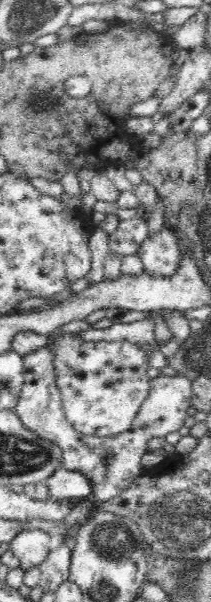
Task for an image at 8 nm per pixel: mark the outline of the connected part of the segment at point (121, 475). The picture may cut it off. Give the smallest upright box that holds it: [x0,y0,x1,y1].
[16,345,193,502]

